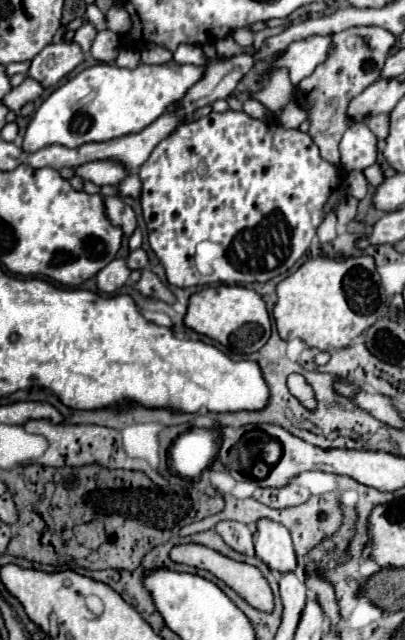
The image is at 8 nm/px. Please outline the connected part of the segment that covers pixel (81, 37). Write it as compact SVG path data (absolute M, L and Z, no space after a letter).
M86 22L82 28L78 28L78 30L76 30L74 42L78 42L78 44L82 46L82 50L84 50L84 52L88 52L88 50L90 50L90 46L92 46L92 42L94 42L94 38L96 38L96 34L98 34L98 30L94 28L94 24Z

